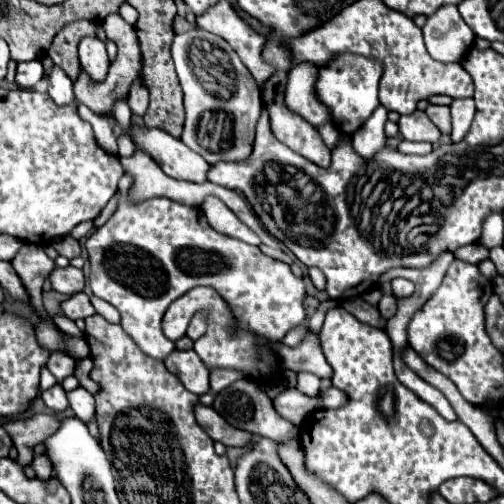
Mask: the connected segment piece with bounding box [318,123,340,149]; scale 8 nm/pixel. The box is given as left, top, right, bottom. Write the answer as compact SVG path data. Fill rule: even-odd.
M326 123L326 125L322 125L318 127L319 133L321 137L324 137L324 141L326 141L326 145L332 149L334 147L334 143L340 139L338 135L340 135L340 131L332 125L332 123Z

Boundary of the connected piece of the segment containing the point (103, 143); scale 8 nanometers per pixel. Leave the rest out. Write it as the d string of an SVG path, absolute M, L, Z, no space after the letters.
M78 105L78 113L84 121L88 121L94 129L94 135L96 135L96 141L98 145L108 153L108 155L118 155L118 145L116 145L116 137L112 133L112 117L106 117L106 115L96 115L92 113L86 105Z

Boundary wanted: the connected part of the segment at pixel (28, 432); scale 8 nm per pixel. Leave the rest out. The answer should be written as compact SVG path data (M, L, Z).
M38 413L30 419L16 419L16 421L6 421L4 431L10 435L12 443L18 449L18 463L20 465L30 465L32 461L32 447L42 443L44 437L54 433L58 429L58 421L50 415Z

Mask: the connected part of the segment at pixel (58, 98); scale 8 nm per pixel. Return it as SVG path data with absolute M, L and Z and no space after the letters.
M54 67L52 73L48 75L48 93L50 97L58 103L58 105L68 105L74 103L74 83L70 81L68 75L64 75L64 71L60 67Z

